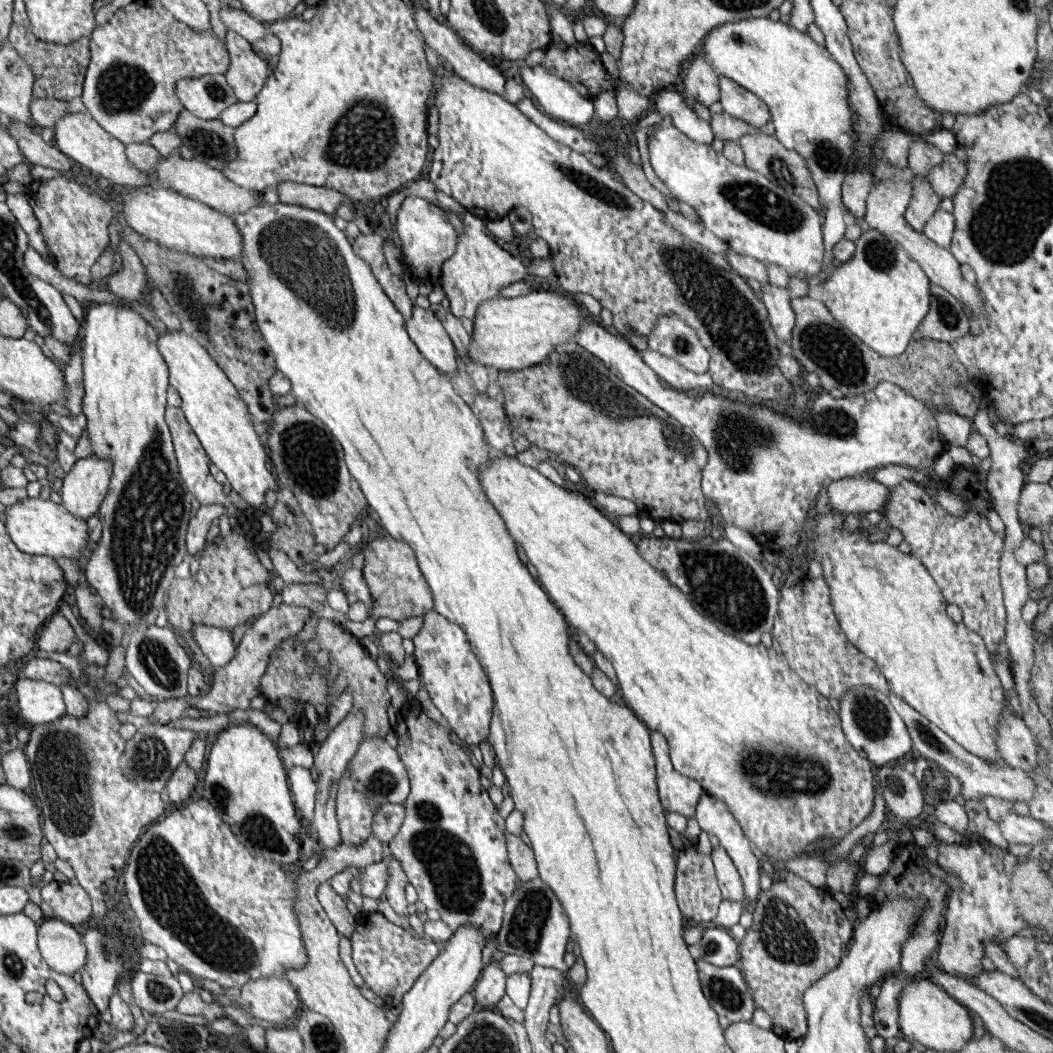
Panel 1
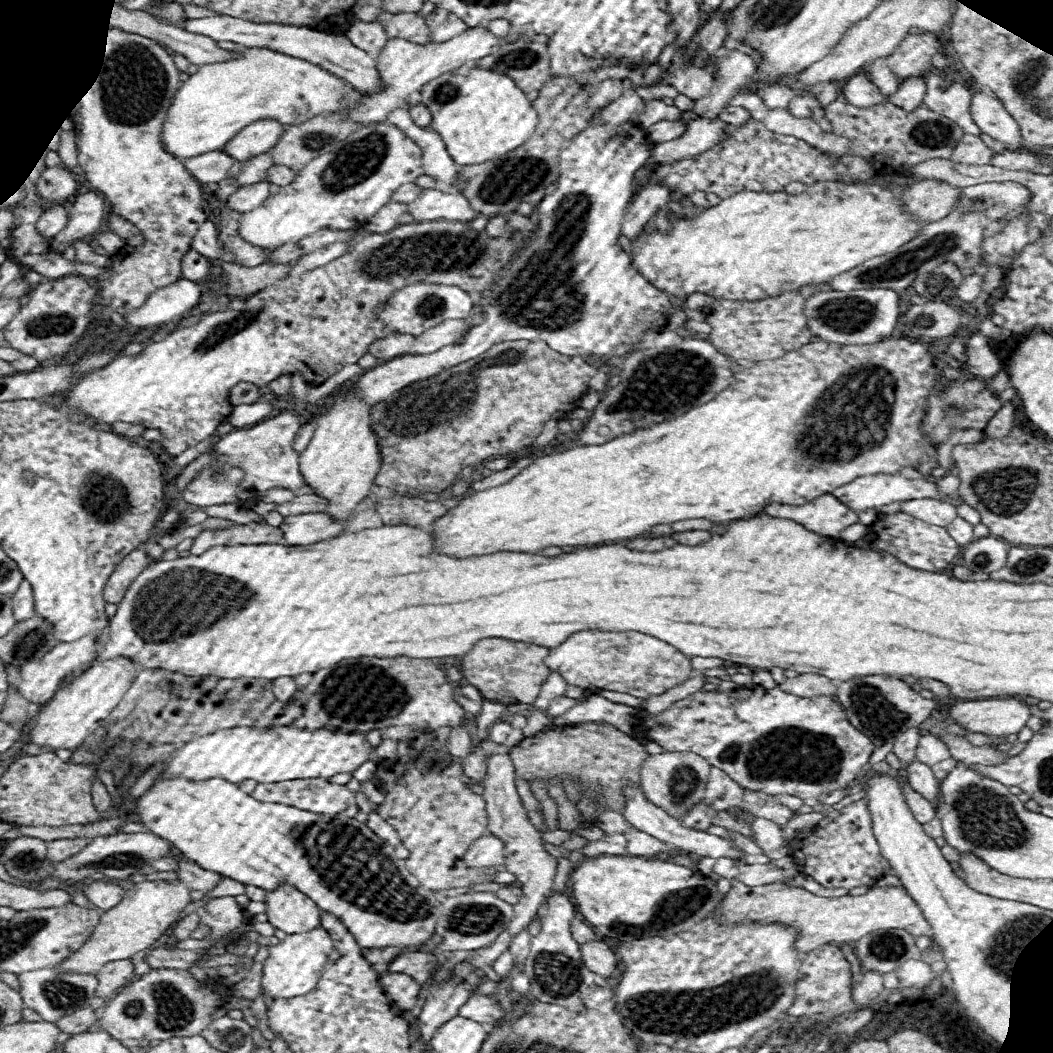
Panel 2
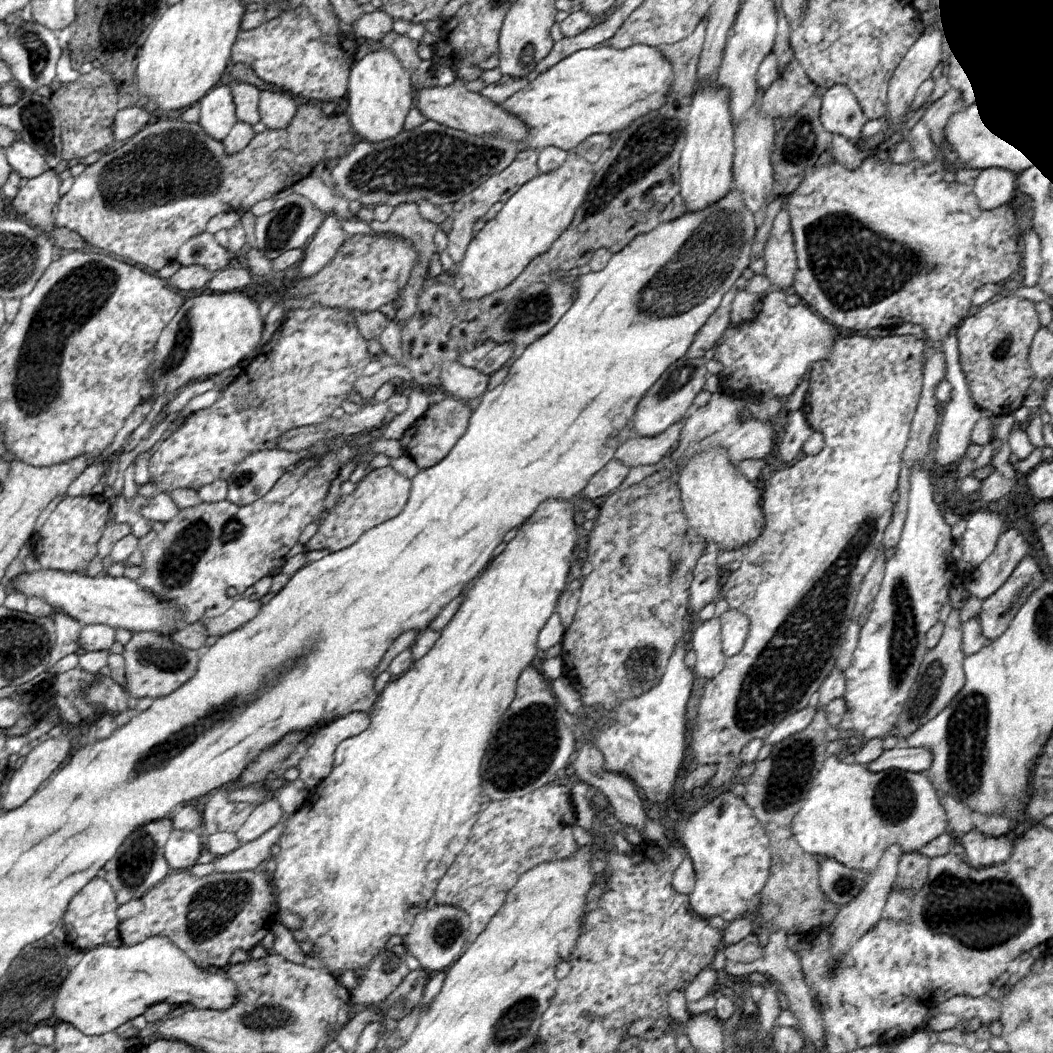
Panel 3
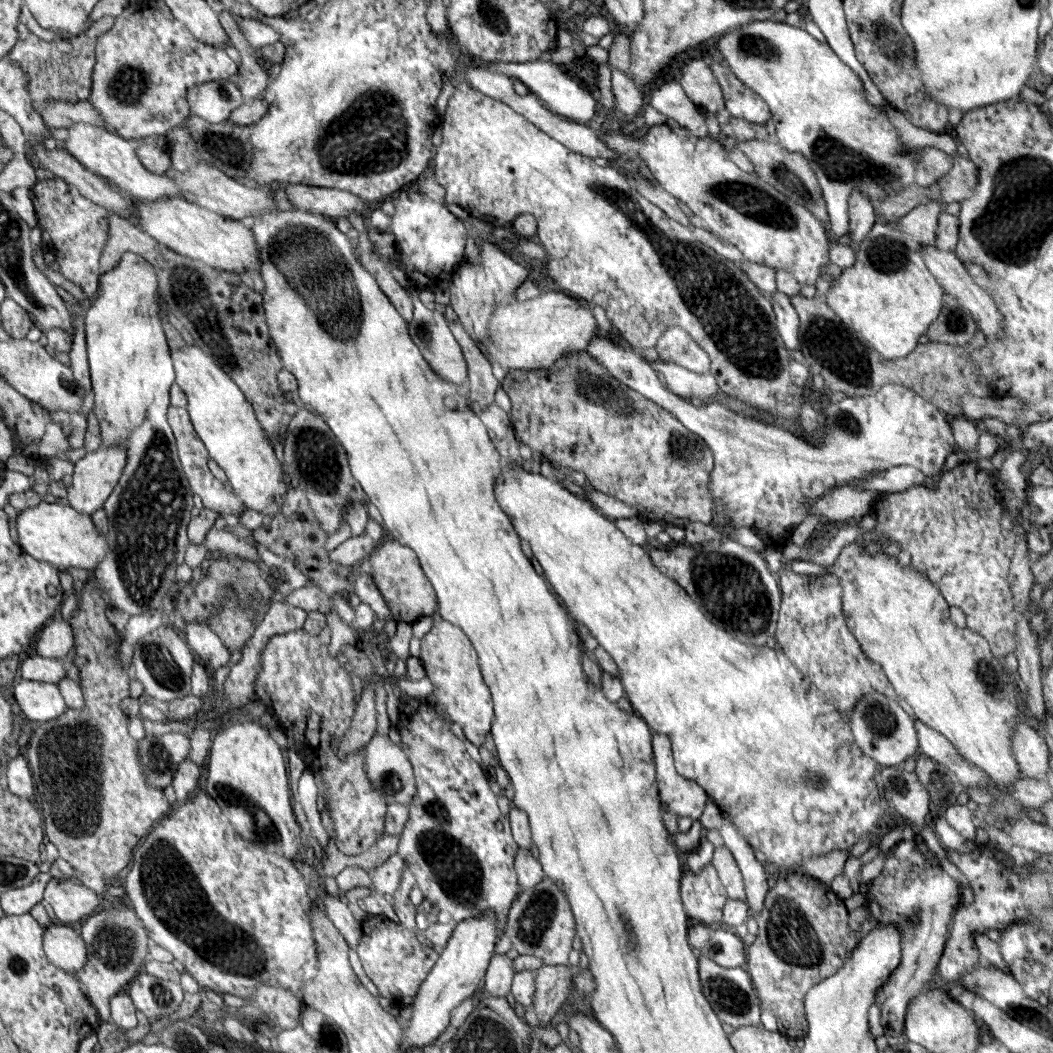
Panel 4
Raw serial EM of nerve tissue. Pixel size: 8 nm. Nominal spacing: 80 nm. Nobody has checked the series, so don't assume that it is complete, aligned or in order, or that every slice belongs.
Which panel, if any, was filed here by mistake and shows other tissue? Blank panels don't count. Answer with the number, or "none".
none

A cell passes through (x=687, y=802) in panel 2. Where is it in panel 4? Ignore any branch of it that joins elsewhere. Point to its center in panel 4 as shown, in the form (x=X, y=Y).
(x=390, y=771)

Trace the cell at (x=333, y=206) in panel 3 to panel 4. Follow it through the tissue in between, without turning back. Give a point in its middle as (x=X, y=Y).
(x=139, y=626)

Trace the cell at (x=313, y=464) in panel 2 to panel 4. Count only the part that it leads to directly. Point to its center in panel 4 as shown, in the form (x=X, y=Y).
(x=532, y=335)

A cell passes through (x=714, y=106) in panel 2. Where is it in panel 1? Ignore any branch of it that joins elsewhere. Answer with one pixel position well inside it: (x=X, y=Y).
(x=1039, y=504)

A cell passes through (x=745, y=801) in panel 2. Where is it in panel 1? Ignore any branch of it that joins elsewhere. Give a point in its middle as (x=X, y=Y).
(x=395, y=890)

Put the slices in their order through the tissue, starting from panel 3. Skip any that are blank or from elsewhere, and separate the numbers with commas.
3, 4, 1, 2

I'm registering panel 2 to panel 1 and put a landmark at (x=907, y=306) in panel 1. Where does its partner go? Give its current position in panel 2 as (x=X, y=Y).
(x=506, y=87)

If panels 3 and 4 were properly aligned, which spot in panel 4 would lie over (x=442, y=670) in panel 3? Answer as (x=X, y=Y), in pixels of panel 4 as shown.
(x=639, y=650)

